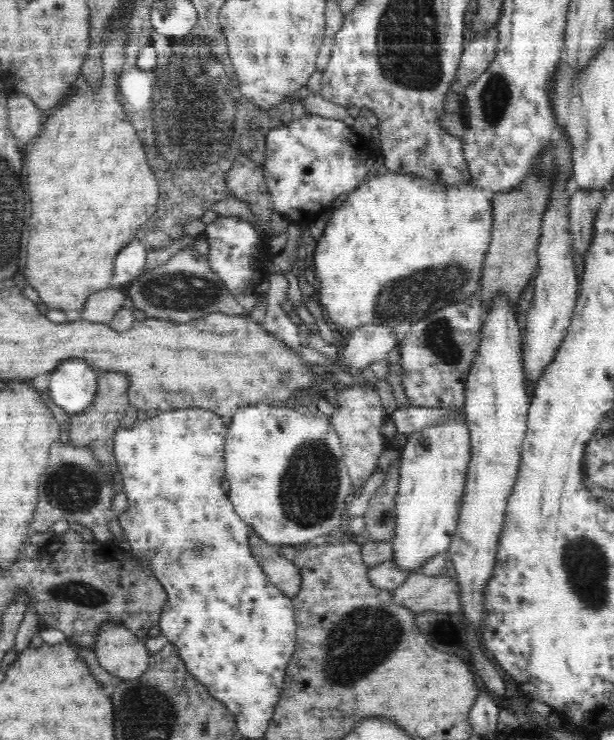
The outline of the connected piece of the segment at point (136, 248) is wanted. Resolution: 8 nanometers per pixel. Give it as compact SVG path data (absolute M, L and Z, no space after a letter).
M137 239L129 242L124 250L120 250L114 260L113 285L123 285L138 278L146 269L147 252L146 247Z

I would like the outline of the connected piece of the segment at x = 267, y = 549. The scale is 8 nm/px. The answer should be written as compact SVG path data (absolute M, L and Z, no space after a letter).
M253 531L249 536L249 547L272 586L294 599L301 589L301 572L291 560L279 554L279 545L266 542Z

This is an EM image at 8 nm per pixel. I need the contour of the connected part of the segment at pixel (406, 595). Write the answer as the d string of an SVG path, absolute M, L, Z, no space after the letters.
M418 572L410 575L404 584L396 588L394 596L396 604L400 604L400 607L408 608L415 615L426 611L450 612L458 613L458 616L463 620L463 596L456 576L455 578L448 578L445 575L426 576Z

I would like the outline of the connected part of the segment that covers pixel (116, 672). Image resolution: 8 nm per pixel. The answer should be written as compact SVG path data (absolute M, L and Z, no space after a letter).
M118 622L102 624L92 652L100 666L122 681L140 678L149 664L145 640Z

